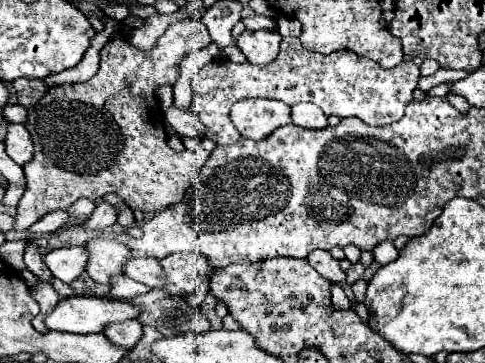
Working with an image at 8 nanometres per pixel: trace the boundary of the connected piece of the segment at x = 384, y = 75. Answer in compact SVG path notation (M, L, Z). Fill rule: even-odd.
M283 38L277 58L265 66L249 62L235 64L225 58L207 64L191 84L193 104L190 111L205 126L205 136L221 146L233 144L241 136L229 120L231 106L241 98L271 98L289 106L311 102L319 104L327 116L357 116L369 126L385 126L403 116L403 110L411 102L411 94L417 88L417 78L419 68L413 62L401 62L395 68L385 70L373 60L361 58L353 52L333 52L323 56L305 50L299 38Z

